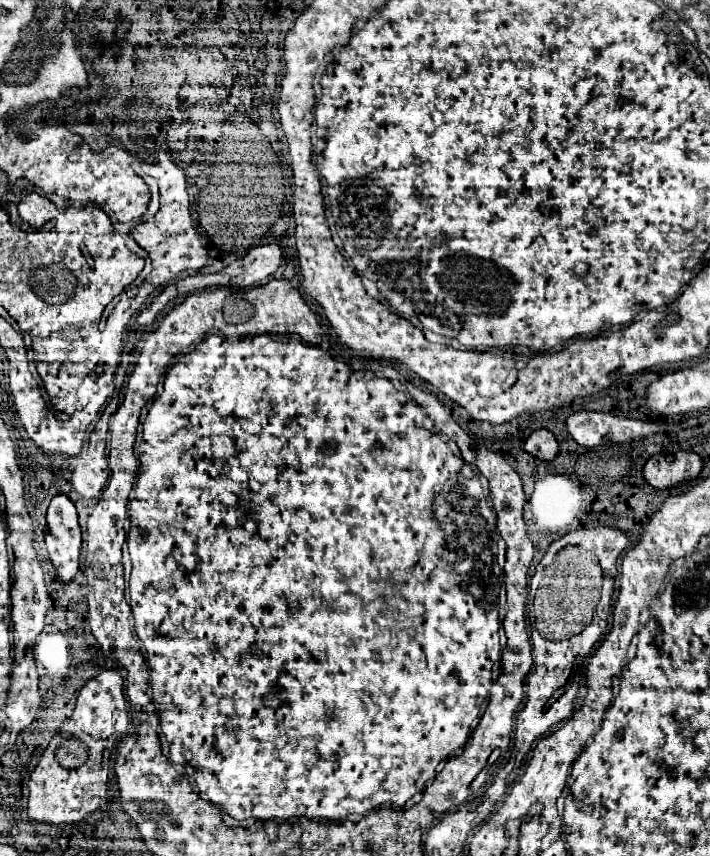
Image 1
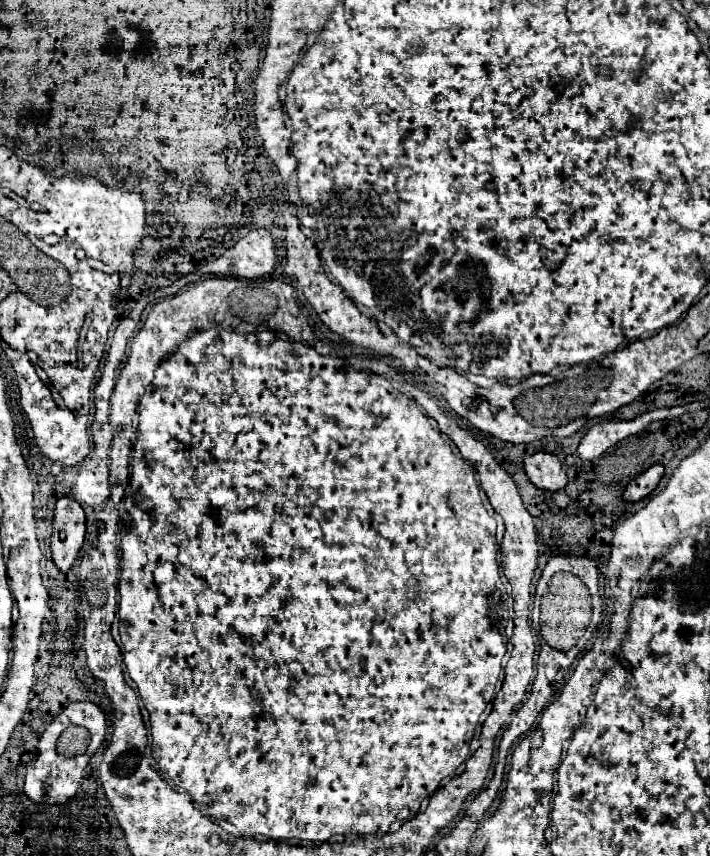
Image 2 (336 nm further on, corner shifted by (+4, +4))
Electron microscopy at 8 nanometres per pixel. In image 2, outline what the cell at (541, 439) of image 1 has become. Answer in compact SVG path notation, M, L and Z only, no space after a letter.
M535 452L533 456L525 458L525 472L529 480L541 490L561 490L567 484L567 474L561 468L557 456L549 452Z

